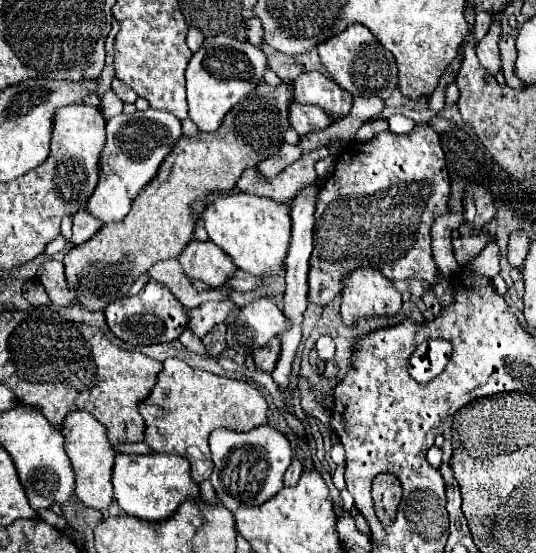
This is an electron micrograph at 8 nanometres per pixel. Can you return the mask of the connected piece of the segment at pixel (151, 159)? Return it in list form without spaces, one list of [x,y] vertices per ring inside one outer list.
[[[147,109],[133,115],[117,115],[107,121],[107,143],[99,161],[99,185],[89,199],[87,211],[95,213],[103,223],[121,221],[135,197],[157,177],[161,163],[171,153],[175,141],[181,139],[181,121],[167,111]]]

